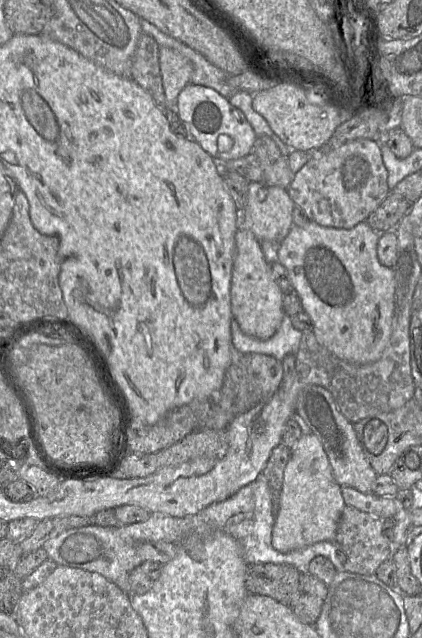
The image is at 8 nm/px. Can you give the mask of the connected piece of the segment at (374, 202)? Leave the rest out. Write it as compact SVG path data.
M357 139L341 145L319 159L310 159L294 174L288 194L309 221L321 226L351 229L368 216L390 194L388 172L379 145L370 139Z

